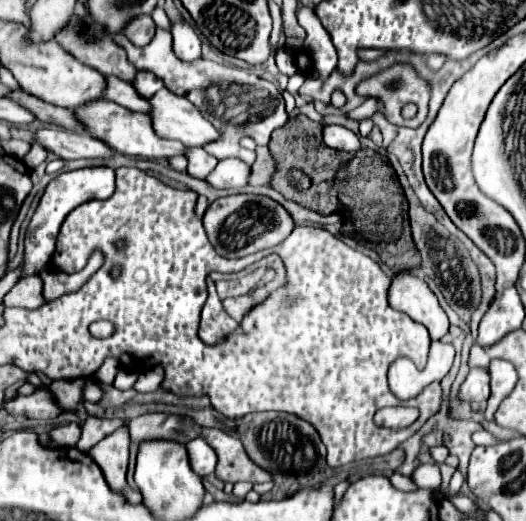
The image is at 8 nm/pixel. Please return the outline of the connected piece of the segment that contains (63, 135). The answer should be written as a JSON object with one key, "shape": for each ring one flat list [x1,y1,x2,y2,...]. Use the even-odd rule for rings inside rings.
{"shape":[[38,130,34,134,36,142,48,148,48,152,56,152,62,160,78,160,78,158,110,158,116,152,102,140,92,134,74,134,68,130]]}

